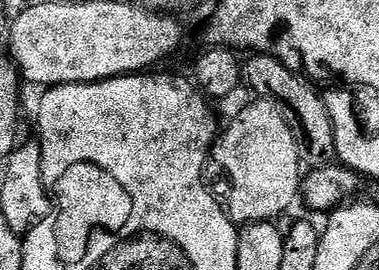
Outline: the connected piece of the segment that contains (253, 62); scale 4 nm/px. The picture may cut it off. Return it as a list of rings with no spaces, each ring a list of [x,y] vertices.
[[[253,54],[243,64],[243,80],[253,91],[252,95],[266,100],[276,100],[286,113],[295,121],[300,135],[303,137],[303,144],[309,147],[313,156],[322,156],[322,161],[329,162],[336,157],[335,136],[331,118],[331,108],[325,104],[325,97],[319,91],[312,88],[310,81],[300,72],[292,72],[283,62],[279,62],[273,56],[264,54]]]

